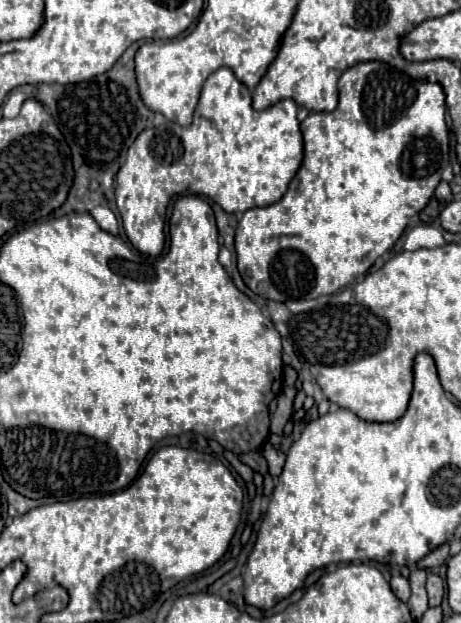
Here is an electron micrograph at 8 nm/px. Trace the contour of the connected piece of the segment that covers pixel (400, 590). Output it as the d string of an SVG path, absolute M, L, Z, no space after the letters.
M393 575L391 577L391 589L403 603L407 603L407 599L411 595L411 589L409 589L409 581L403 575Z

